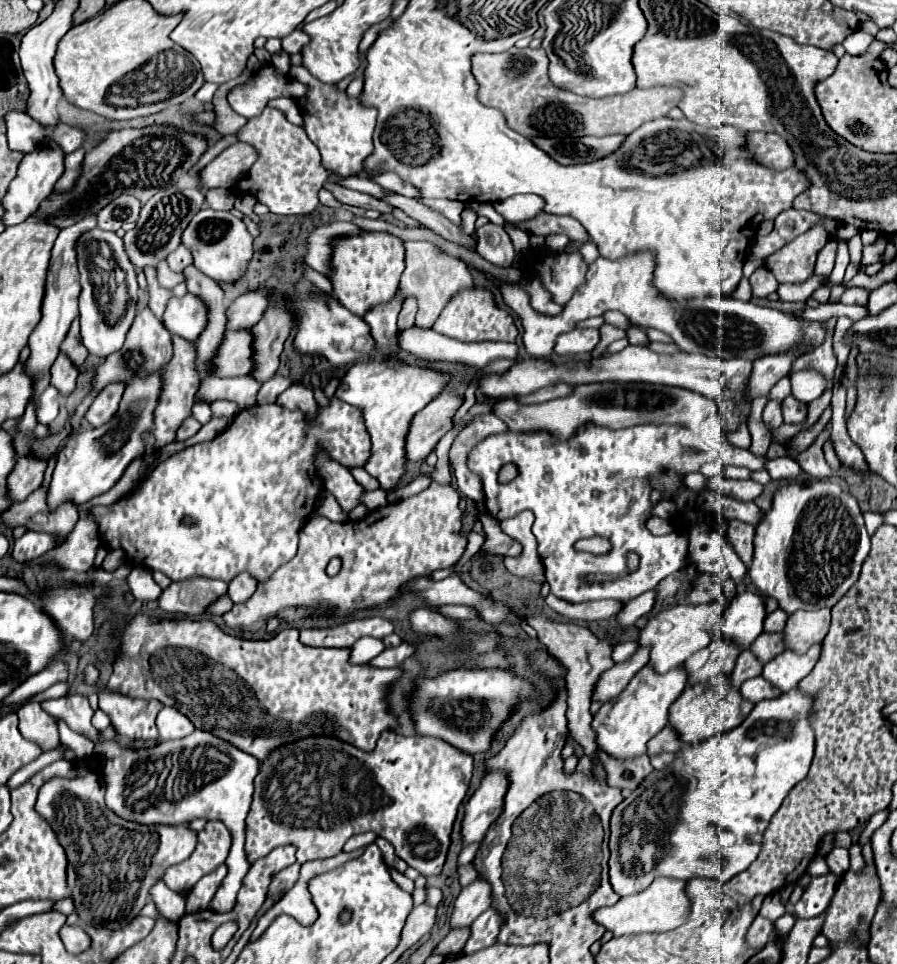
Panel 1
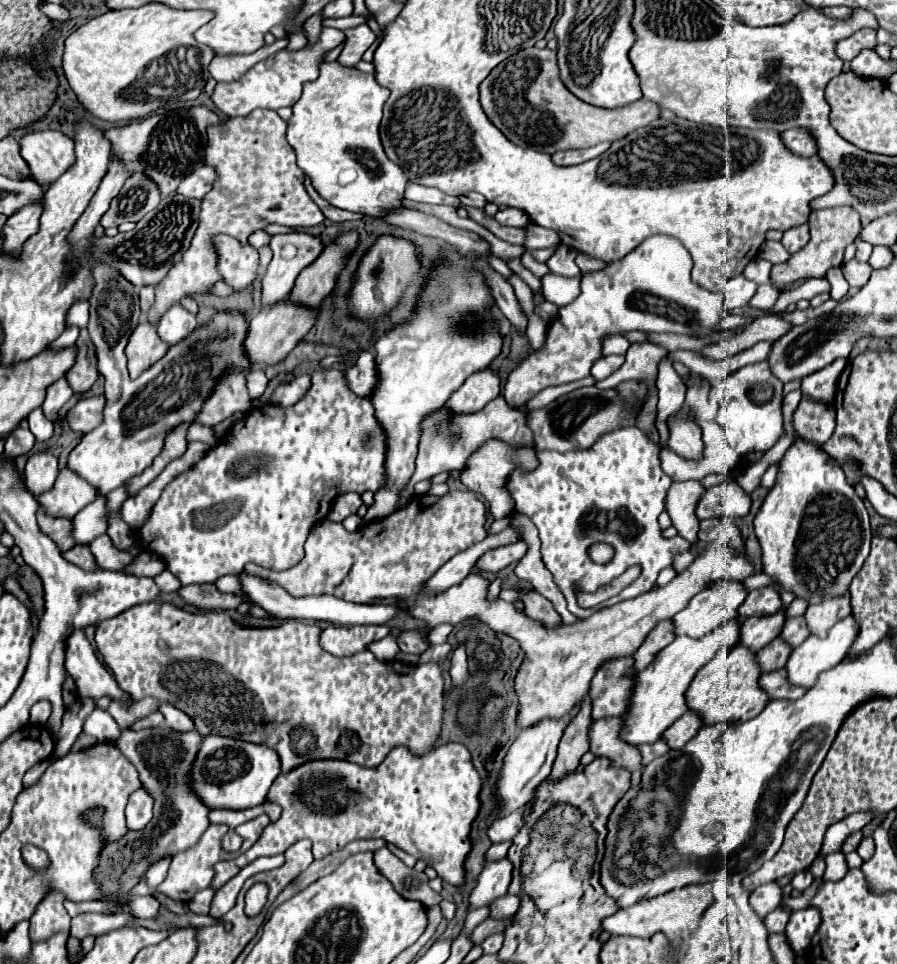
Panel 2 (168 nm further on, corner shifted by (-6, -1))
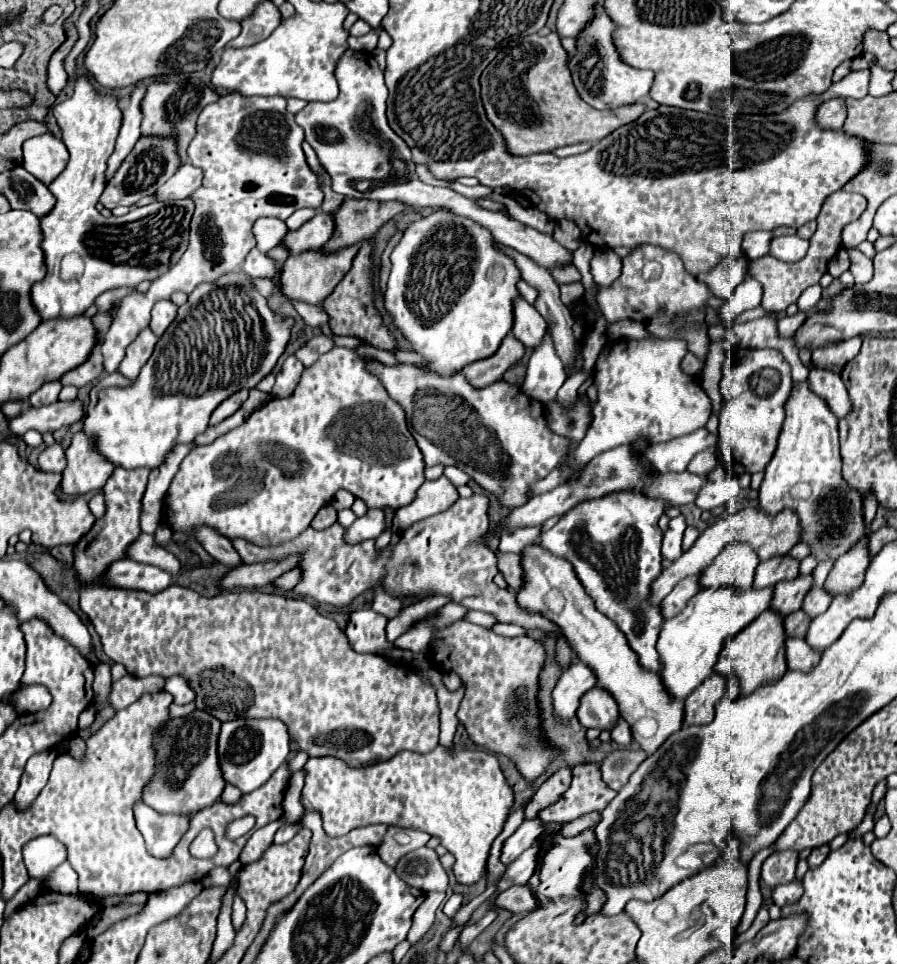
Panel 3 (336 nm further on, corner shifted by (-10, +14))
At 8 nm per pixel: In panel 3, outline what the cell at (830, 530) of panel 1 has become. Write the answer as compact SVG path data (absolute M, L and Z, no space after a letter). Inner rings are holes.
M808 383L792 387L790 399L786 401L786 419L778 437L778 447L772 461L766 465L766 475L760 485L760 509L768 515L778 515L784 509L792 509L800 521L800 541L810 547L810 555L818 561L836 561L848 553L864 535L864 501L858 489L852 489L842 477L842 457L838 445L838 419L830 413L824 399L808 389Z

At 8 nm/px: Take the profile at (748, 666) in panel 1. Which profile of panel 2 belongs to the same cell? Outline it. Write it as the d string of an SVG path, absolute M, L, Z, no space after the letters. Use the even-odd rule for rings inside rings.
M778 636L770 644L766 644L762 650L758 650L758 664L762 672L778 670L786 666L790 654L792 654L792 646Z

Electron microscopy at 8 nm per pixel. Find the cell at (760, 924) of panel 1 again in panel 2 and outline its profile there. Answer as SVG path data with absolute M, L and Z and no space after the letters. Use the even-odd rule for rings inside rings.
M776 908L776 910L772 910L772 912L764 918L764 924L766 924L768 932L784 932L788 920L790 920L790 910Z

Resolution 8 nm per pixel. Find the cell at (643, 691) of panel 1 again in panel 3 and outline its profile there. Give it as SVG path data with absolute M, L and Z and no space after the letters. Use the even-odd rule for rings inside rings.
M732 587L700 591L688 605L670 621L664 621L660 639L656 643L660 655L660 679L674 699L684 701L710 673L722 651L724 639L730 633L740 633L750 621L754 621L762 611L768 609L772 599L772 589L748 589L738 591Z

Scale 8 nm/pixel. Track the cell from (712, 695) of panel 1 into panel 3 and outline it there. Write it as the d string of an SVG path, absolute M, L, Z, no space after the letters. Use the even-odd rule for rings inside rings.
M766 609L756 621L752 621L746 629L742 629L736 637L724 643L724 649L718 655L718 661L714 665L714 671L722 677L728 677L734 673L738 677L740 697L746 697L748 693L754 693L756 689L770 685L778 681L786 673L786 657L784 657L784 627L782 617L770 609Z

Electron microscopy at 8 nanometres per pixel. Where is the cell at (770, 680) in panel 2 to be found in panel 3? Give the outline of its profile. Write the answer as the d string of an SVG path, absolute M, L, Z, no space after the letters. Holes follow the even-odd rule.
M786 639L786 661L790 671L808 673L812 667L818 665L820 653L814 651L804 639Z

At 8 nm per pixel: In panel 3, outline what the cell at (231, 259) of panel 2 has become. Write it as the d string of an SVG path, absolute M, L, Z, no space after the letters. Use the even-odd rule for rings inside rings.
M254 247L248 253L248 257L242 265L242 273L246 273L248 277L268 277L268 279L272 279L276 275L276 267L274 267L272 259L268 259L264 253L260 253Z

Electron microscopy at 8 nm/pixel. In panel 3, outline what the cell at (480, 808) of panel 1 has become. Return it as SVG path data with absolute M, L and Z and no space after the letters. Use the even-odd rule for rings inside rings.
M574 661L562 677L558 679L554 691L552 691L552 707L554 715L560 719L562 725L570 723L570 719L576 717L576 709L580 705L580 697L596 685L594 673L584 665L582 661Z

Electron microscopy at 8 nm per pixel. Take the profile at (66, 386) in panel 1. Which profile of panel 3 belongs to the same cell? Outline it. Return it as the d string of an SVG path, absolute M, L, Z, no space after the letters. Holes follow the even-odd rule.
M50 381L48 385L40 387L36 393L30 395L30 405L32 407L42 407L42 405L52 405L58 401L58 393L62 391L60 381Z

